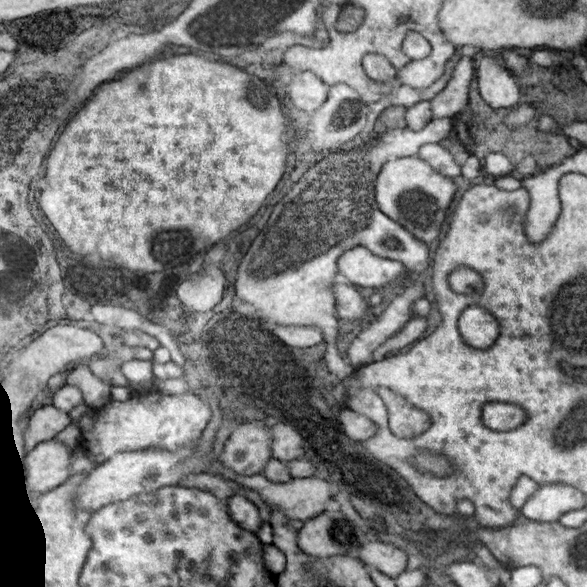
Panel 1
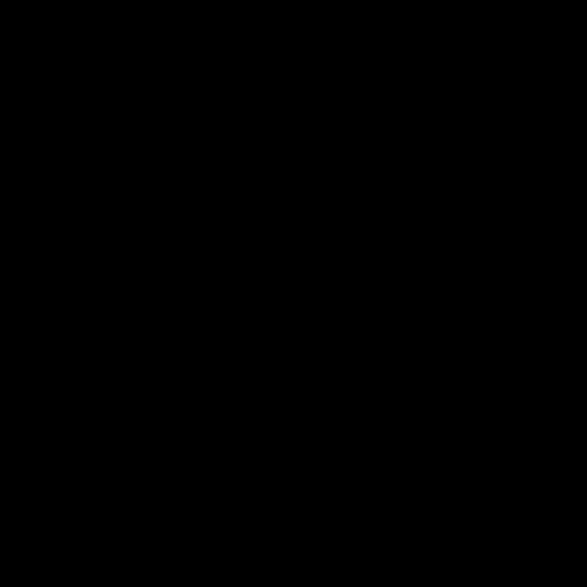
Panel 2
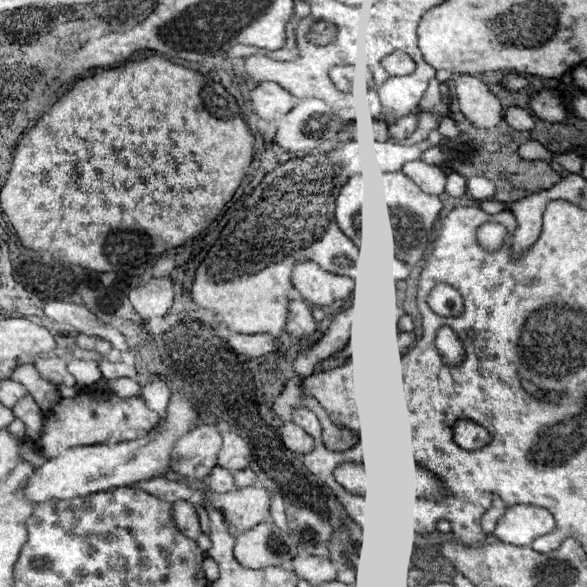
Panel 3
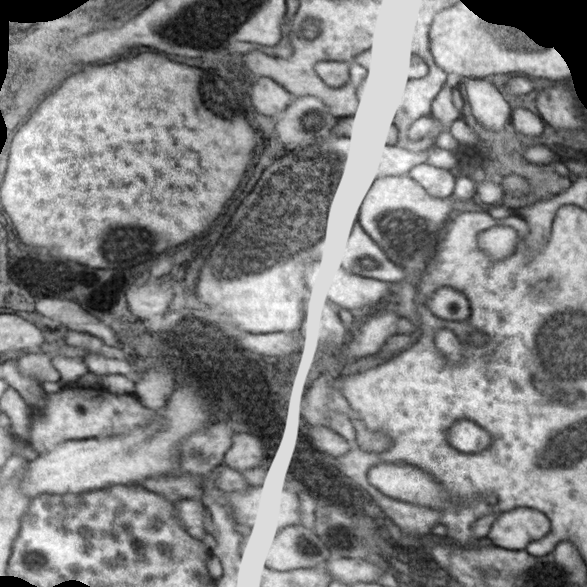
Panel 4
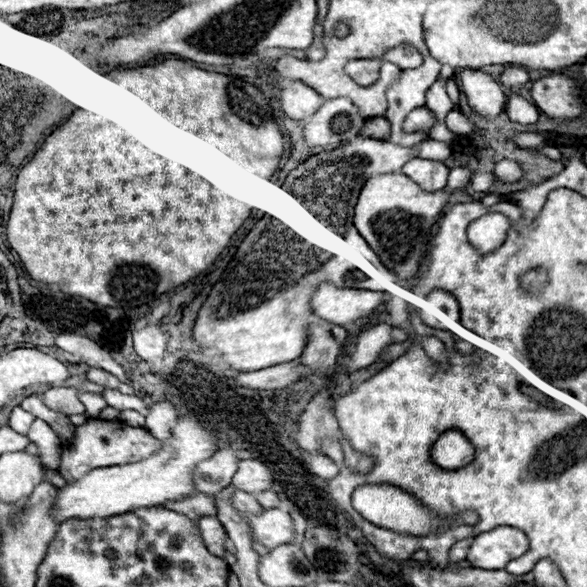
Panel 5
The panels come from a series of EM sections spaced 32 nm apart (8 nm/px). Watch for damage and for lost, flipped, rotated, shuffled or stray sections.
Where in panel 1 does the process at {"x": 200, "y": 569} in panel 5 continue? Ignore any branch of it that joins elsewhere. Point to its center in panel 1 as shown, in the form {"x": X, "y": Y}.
{"x": 171, "y": 576}

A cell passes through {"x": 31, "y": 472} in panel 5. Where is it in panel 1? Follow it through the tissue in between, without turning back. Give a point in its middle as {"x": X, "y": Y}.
{"x": 48, "y": 466}

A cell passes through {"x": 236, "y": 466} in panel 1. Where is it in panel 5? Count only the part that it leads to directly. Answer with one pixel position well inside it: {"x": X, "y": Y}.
{"x": 212, "y": 475}

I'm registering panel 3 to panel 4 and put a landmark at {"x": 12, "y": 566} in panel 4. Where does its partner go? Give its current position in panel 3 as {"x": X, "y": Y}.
{"x": 19, "y": 570}

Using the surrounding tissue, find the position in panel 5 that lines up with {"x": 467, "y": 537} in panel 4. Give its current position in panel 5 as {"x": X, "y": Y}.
{"x": 446, "y": 561}

